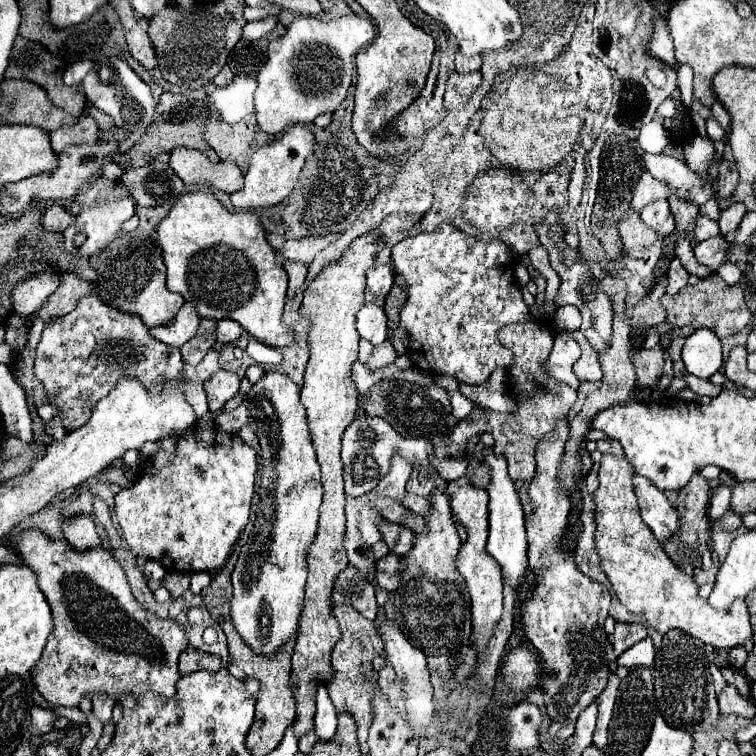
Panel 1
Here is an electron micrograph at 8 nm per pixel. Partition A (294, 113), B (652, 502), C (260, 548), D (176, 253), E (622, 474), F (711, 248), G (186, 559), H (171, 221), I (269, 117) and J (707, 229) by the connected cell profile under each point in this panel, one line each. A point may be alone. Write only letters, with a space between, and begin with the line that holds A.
A I
B
C
D H
E
F
G
J

